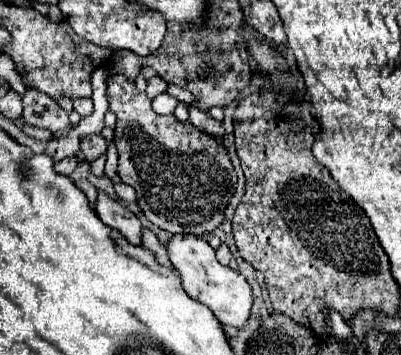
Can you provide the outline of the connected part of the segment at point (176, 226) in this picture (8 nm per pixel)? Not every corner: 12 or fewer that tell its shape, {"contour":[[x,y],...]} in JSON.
{"contour":[[106,78],[118,176],[170,234],[224,220],[236,172],[214,136]]}

